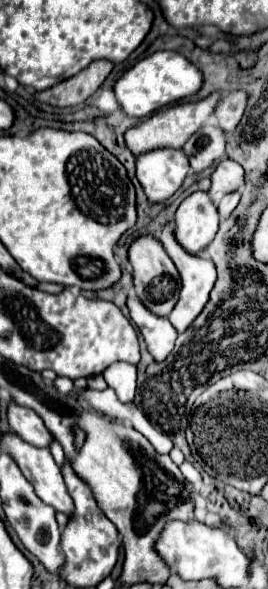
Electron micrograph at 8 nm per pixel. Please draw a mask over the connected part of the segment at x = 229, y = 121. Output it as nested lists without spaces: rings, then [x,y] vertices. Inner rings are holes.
[[[230,91],[230,93],[224,95],[220,105],[216,107],[216,113],[214,113],[216,123],[226,133],[230,133],[240,123],[242,115],[244,115],[246,101],[248,101],[248,93],[246,91]]]

